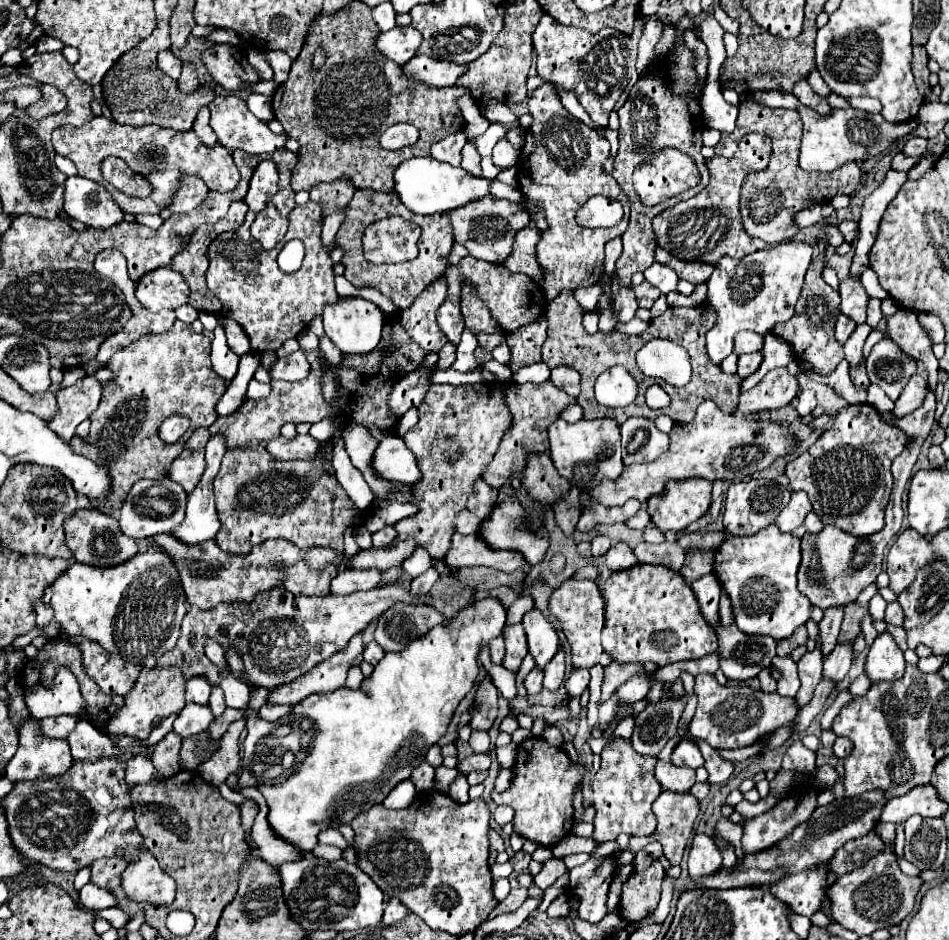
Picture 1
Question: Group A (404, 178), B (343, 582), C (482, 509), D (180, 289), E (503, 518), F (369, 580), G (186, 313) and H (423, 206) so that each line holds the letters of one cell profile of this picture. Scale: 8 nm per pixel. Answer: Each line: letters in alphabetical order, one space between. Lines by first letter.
A H
B F
C
D
E
G

